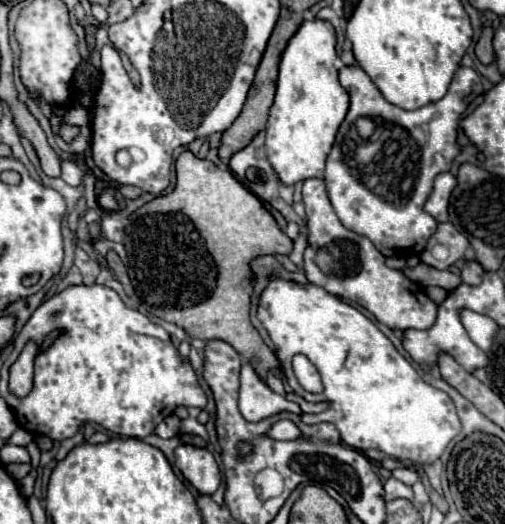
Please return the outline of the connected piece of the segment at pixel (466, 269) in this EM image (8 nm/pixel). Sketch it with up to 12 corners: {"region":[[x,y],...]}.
{"region":[[466,261],[462,281],[480,285],[484,269],[478,261]]}

